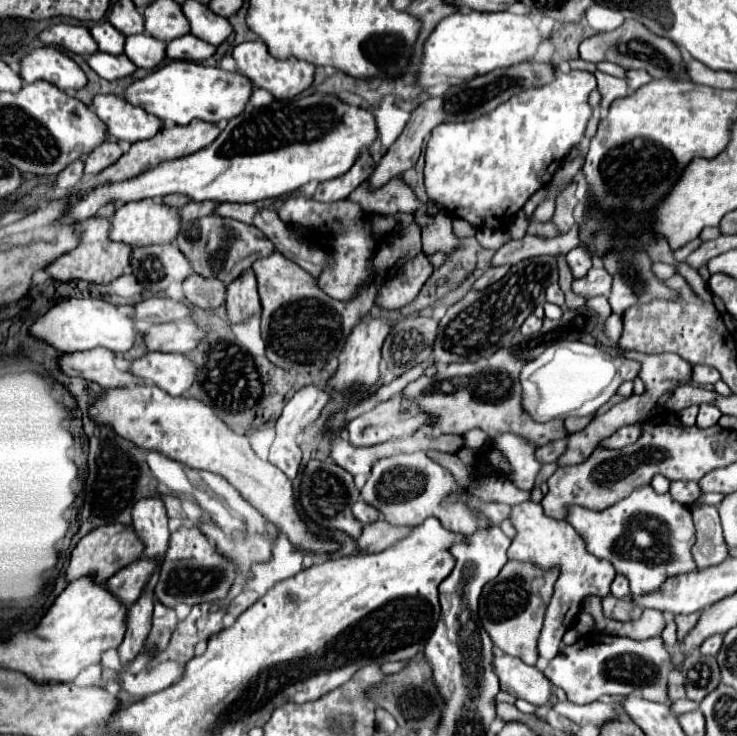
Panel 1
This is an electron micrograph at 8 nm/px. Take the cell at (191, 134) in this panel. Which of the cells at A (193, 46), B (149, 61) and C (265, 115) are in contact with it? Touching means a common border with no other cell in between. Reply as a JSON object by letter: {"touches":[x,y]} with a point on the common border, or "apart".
{"A":"apart","B":"apart","C":{"touches":[149,168]}}

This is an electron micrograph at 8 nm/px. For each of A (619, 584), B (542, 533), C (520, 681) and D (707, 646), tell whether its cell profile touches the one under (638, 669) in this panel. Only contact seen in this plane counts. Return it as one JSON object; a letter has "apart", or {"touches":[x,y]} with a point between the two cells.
{"A":"apart","B":{"touches":[556,655]},"C":{"touches":[547,678]},"D":"apart"}

